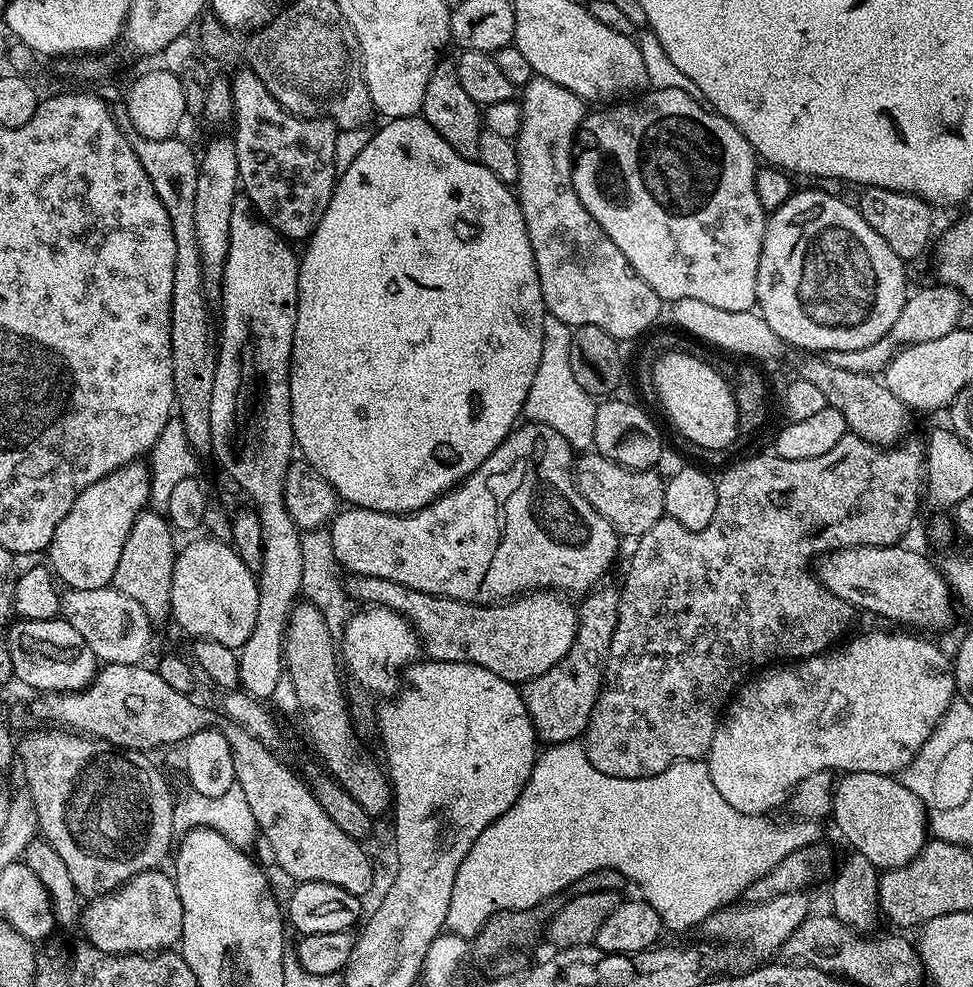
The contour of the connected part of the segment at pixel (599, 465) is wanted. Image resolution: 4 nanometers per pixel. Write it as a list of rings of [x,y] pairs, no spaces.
[[[595,450],[585,451],[583,454],[577,455],[574,460],[574,475],[578,490],[586,498],[586,502],[590,502],[590,506],[594,506],[594,510],[598,510],[598,514],[602,514],[602,518],[606,518],[612,523],[621,537],[638,538],[642,534],[646,534],[646,530],[650,530],[650,526],[654,526],[654,522],[665,519],[664,515],[664,485],[665,481],[660,480],[659,471],[656,470],[637,470],[635,468],[627,468],[618,462],[614,462],[610,458],[606,458],[601,452]]]

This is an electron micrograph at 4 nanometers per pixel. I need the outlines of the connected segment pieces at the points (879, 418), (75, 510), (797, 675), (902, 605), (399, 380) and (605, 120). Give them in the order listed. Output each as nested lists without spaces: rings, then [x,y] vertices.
[[[808,354],[803,358],[805,360],[797,366],[795,375],[818,386],[818,390],[826,394],[828,407],[841,412],[842,418],[846,418],[848,431],[862,437],[866,442],[881,446],[895,446],[909,435],[910,410],[894,394],[890,394],[883,379],[875,375],[853,374],[850,370],[830,366],[827,359],[820,354]]]
[[[133,462],[78,494],[74,506],[70,506],[70,514],[58,522],[58,530],[54,530],[54,538],[46,549],[47,563],[61,585],[78,590],[111,585],[114,570],[118,570],[118,558],[122,558],[122,546],[126,546],[126,538],[140,513],[149,507],[150,488],[149,465]]]
[[[868,632],[865,636],[854,637],[849,644],[841,643],[818,656],[809,656],[806,660],[795,662],[784,662],[779,666],[769,666],[763,669],[762,674],[741,684],[723,713],[720,725],[717,726],[714,734],[714,742],[706,757],[710,782],[714,782],[718,794],[722,794],[722,798],[726,798],[726,802],[730,802],[730,806],[734,806],[734,810],[747,816],[759,816],[771,813],[768,811],[778,807],[779,804],[781,807],[789,795],[796,791],[798,782],[802,782],[802,778],[810,778],[810,774],[873,772],[890,776],[903,773],[909,762],[918,754],[920,747],[926,742],[926,738],[935,730],[937,722],[946,714],[946,710],[952,705],[953,699],[957,695],[956,674],[949,653],[947,656],[938,645],[923,640],[920,637],[923,635],[912,635],[916,636],[903,636],[900,632]]]
[[[862,546],[861,548],[840,548],[836,552],[825,552],[814,564],[814,575],[826,590],[842,598],[853,609],[873,612],[876,616],[885,616],[888,620],[897,620],[900,624],[913,624],[913,629],[944,628],[952,620],[954,593],[948,587],[948,580],[939,567],[936,568],[920,552],[905,546],[879,548]]]
[[[423,115],[403,116],[401,120],[388,120],[385,128],[376,128],[372,133],[370,142],[354,162],[350,162],[348,168],[339,173],[336,181],[336,189],[332,192],[330,206],[326,206],[326,214],[322,214],[322,222],[312,231],[310,239],[307,241],[304,256],[299,257],[300,273],[298,274],[298,314],[296,315],[296,325],[294,326],[294,342],[292,343],[292,361],[288,371],[288,381],[290,382],[290,406],[292,407],[292,434],[295,447],[298,449],[305,461],[312,465],[318,474],[322,474],[324,481],[336,491],[337,497],[341,501],[357,508],[374,510],[375,512],[416,512],[420,508],[425,508],[430,502],[434,502],[439,496],[446,492],[451,492],[456,485],[461,484],[498,446],[512,429],[517,427],[521,419],[524,403],[530,394],[530,386],[534,382],[534,374],[538,374],[538,362],[542,359],[542,322],[546,315],[544,299],[542,298],[542,286],[538,278],[538,270],[534,262],[534,250],[530,246],[530,234],[526,230],[526,218],[522,218],[519,199],[509,185],[502,183],[497,176],[490,174],[486,166],[479,160],[467,160],[426,122]]]
[[[648,90],[631,102],[620,102],[603,110],[605,112],[596,112],[593,116],[592,113],[585,115],[580,124],[580,131],[576,133],[572,177],[574,190],[578,198],[582,198],[582,206],[586,206],[594,222],[598,222],[602,230],[606,230],[614,246],[618,246],[618,250],[626,254],[626,262],[634,266],[634,270],[646,282],[646,286],[650,286],[650,290],[654,290],[654,294],[658,294],[661,301],[675,302],[682,298],[698,298],[698,302],[706,302],[722,310],[753,311],[757,307],[758,262],[762,258],[766,211],[759,201],[758,190],[755,189],[758,157],[750,142],[725,116],[716,115],[711,107],[690,98],[690,94],[682,94],[682,90]]]

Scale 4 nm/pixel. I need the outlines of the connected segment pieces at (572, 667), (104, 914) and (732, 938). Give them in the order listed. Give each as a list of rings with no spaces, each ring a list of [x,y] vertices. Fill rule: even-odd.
[[[597,586],[583,597],[576,614],[576,637],[566,654],[546,674],[528,680],[520,688],[526,710],[532,719],[537,741],[545,745],[580,740],[588,729],[590,714],[604,684],[604,667],[610,642],[618,626],[620,593],[615,587]]]
[[[164,870],[143,872],[115,892],[89,899],[83,905],[83,939],[111,956],[155,954],[179,945],[183,917],[175,879]]]
[[[807,891],[787,892],[776,896],[765,904],[736,902],[731,906],[720,908],[710,913],[702,925],[702,931],[712,940],[729,940],[732,944],[740,944],[740,956],[744,960],[753,960],[756,966],[769,961],[774,952],[779,953],[784,947],[786,938],[798,930],[798,926],[810,915]]]

